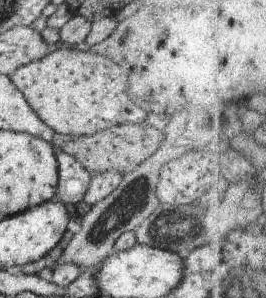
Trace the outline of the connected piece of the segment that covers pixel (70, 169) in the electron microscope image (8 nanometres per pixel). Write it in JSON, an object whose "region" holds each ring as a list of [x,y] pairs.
{"region":[[[54,146],[53,150],[58,174],[54,199],[62,205],[83,201],[82,196],[86,194],[91,174],[66,152]]]}

